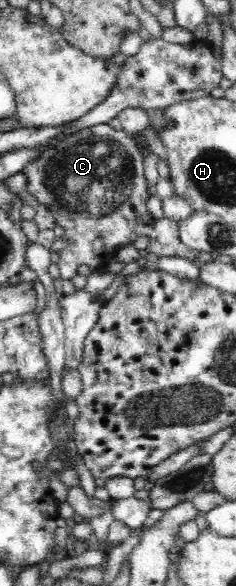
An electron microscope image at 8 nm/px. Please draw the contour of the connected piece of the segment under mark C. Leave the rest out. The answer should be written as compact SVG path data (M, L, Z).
M100 124L71 134L54 146L50 146L32 164L28 164L21 174L28 177L26 191L47 206L54 214L55 224L65 230L64 248L59 251L60 278L71 280L78 274L78 267L86 265L92 270L102 270L111 264L114 254L120 248L131 245L140 236L148 236L149 244L145 253L160 257L177 257L194 262L196 265L214 261L214 254L201 254L187 248L179 237L178 222L163 217L155 219L146 203L149 201L148 184L144 175L144 156L136 140L123 130L114 130L108 124Z

